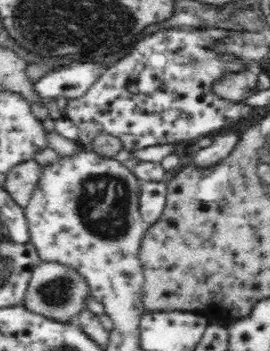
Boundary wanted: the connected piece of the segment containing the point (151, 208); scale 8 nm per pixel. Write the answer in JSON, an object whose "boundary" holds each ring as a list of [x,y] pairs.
{"boundary":[[[140,180],[140,202],[139,210],[142,212],[143,220],[150,226],[157,222],[167,201],[167,186],[164,181]]]}

